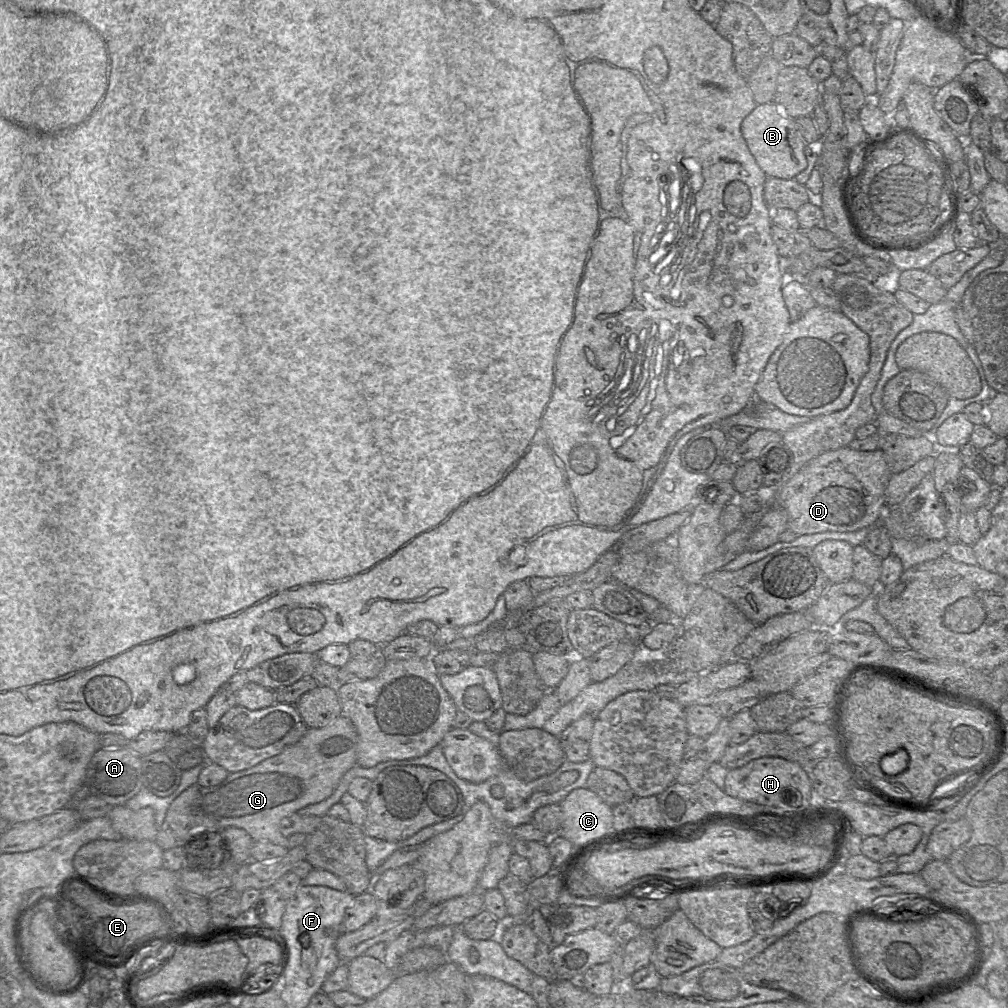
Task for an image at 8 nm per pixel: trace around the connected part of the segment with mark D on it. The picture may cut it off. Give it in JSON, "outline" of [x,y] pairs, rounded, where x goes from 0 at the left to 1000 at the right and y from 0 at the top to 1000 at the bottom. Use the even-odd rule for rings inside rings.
{"outline":[[[840,442],[830,446],[816,449],[809,455],[805,456],[782,478],[775,481],[774,485],[771,487],[771,490],[769,491],[768,501],[774,502],[780,507],[782,512],[782,525],[790,529],[792,532],[808,530],[813,528],[847,528],[859,523],[867,522],[870,518],[874,517],[874,514],[877,512],[877,509],[879,508],[878,485],[882,479],[884,472],[885,469],[882,465],[878,450],[875,446],[850,447]]]}

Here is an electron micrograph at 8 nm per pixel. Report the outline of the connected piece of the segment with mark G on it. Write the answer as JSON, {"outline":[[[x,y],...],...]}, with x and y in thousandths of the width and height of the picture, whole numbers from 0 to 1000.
{"outline":[[[341,709],[320,722],[306,723],[294,738],[250,762],[228,767],[215,780],[201,781],[193,778],[185,783],[167,802],[164,820],[170,822],[178,836],[196,826],[219,825],[223,821],[234,820],[243,823],[252,835],[267,835],[289,842],[286,831],[277,823],[278,815],[303,801],[321,795],[331,787],[342,767],[354,759],[354,738],[353,722]]]}

